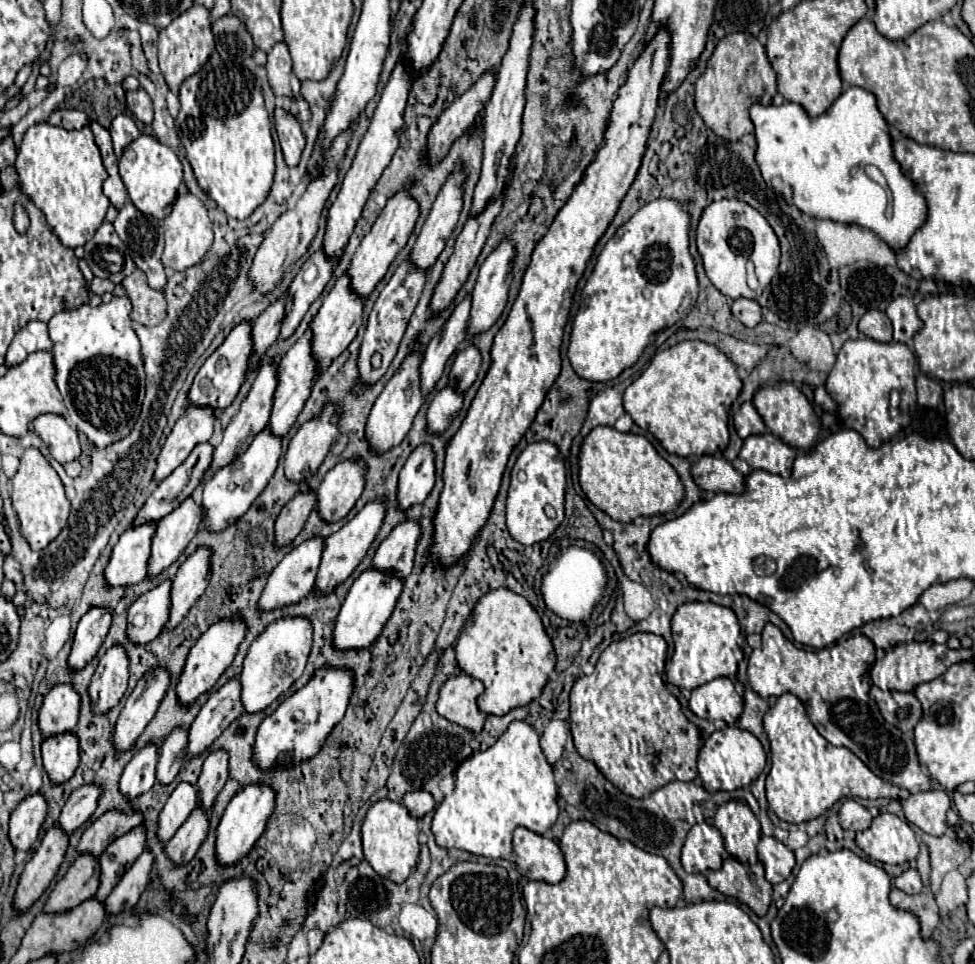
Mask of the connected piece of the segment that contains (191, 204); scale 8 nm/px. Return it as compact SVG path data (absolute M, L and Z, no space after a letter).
M183 192L177 196L171 214L163 220L163 228L165 228L163 266L175 272L181 272L185 268L191 268L193 264L199 264L213 244L213 224L207 216L207 208L191 192Z

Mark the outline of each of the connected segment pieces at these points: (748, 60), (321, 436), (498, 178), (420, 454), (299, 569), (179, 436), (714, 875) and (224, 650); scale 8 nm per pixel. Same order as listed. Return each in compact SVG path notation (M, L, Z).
M749 32L725 36L709 58L705 74L695 82L695 106L699 116L717 136L725 140L739 140L745 134L753 134L749 108L753 104L769 106L775 94L777 76L767 60L765 48Z
M325 404L321 414L299 426L285 454L285 476L301 482L309 478L323 462L331 442L337 436L339 406Z
M523 2L519 8L519 14L517 14L517 20L513 24L509 48L507 48L507 52L501 60L499 72L497 72L497 84L495 84L493 96L491 96L491 100L485 108L485 116L483 116L483 142L485 142L483 170L481 170L477 188L475 188L471 214L483 212L485 204L489 200L493 200L493 196L497 196L497 192L501 192L503 182L509 174L509 160L511 160L517 140L521 136L521 112L525 108L525 86L527 86L533 34L535 34L535 8L533 8L533 2Z
M421 444L409 454L409 458L399 474L399 496L397 496L399 506L405 510L413 504L421 504L427 498L427 494L431 492L433 484L435 484L435 452L433 452L431 444Z
M311 536L311 538L303 540L297 548L293 548L277 564L277 568L269 574L267 586L265 586L265 590L261 594L261 600L259 600L259 608L261 610L275 610L275 608L281 608L281 606L287 606L287 604L295 604L301 598L305 598L315 586L315 576L317 576L317 568L321 564L323 548L325 548L325 538L323 536Z
M189 404L167 436L165 446L161 448L155 468L155 480L167 478L199 442L207 442L215 430L215 422L217 414L213 408Z
M725 858L719 870L707 874L711 888L717 888L725 896L737 898L747 904L757 916L765 916L771 904L771 884L765 878L763 864L741 864L735 858Z
M241 616L225 618L225 620L219 620L217 624L209 626L209 630L191 648L191 652L187 656L185 670L183 670L183 674L179 678L177 694L179 694L179 700L183 704L191 704L199 694L203 694L203 692L207 692L207 690L211 690L215 686L219 676L233 662L233 658L237 654L237 648L239 648L239 644L245 638L245 632L247 632L247 626L245 626L245 620Z

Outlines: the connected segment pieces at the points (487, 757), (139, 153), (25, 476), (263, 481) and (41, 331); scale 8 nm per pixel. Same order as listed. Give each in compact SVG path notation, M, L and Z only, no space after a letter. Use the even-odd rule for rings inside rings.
M511 722L503 736L487 750L469 756L455 772L455 792L445 796L433 816L433 836L441 848L459 848L485 858L509 858L513 854L513 830L525 826L537 834L545 834L557 820L557 784L551 764L543 758L539 734L527 722Z
M141 134L125 148L119 162L119 174L125 182L131 202L143 214L149 214L159 220L163 220L169 214L169 208L177 196L177 188L183 182L183 168L175 152L169 146L161 144L157 138L145 136L145 134Z
M29 448L23 454L21 466L17 474L11 478L11 500L21 522L21 534L27 538L33 550L43 550L51 540L59 536L59 532L67 524L71 504L65 498L63 482L37 448Z
M265 426L249 444L249 448L245 450L245 454L237 456L231 464L219 468L205 484L203 484L203 508L207 514L207 522L205 526L209 530L225 530L227 526L231 526L235 520L239 520L249 506L253 504L253 500L263 492L263 488L267 486L267 482L271 480L271 476L275 474L277 462L281 456L281 438L273 436L271 428ZM229 482L235 482L235 488L229 490Z
M29 322L27 326L23 326L17 332L17 336L5 356L5 364L7 366L21 364L29 354L33 354L37 350L49 350L49 348L51 348L51 338L47 332L47 324L45 322Z

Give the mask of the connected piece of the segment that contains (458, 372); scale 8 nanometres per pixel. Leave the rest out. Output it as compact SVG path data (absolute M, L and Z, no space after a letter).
M469 344L455 356L449 382L465 392L475 382L479 368L481 368L481 352L477 346Z

